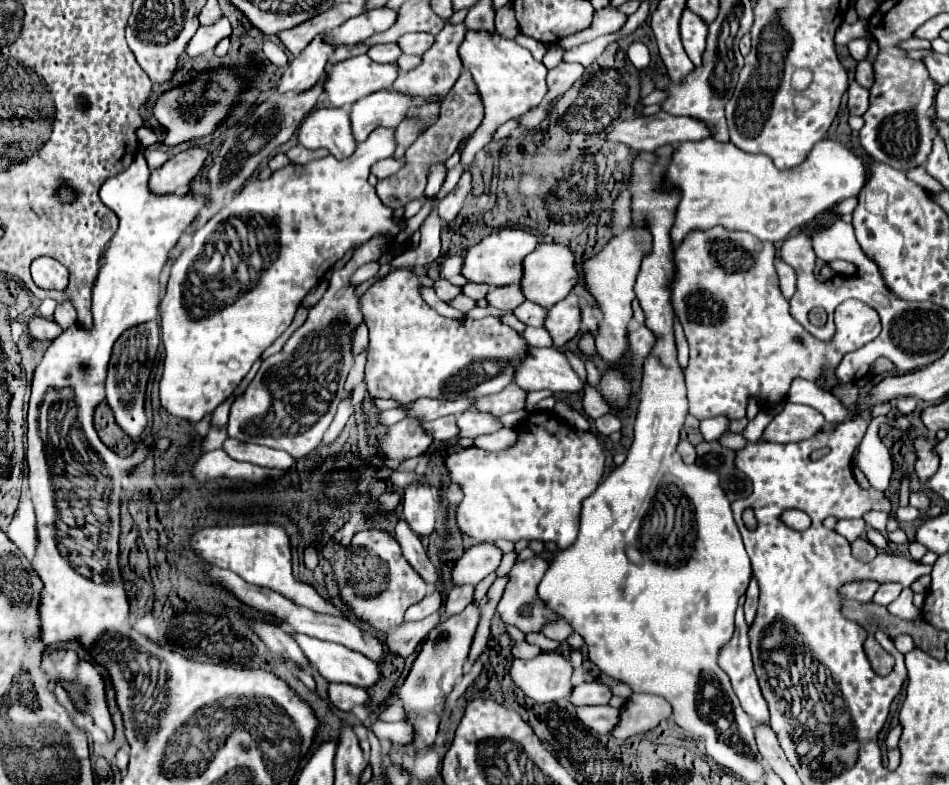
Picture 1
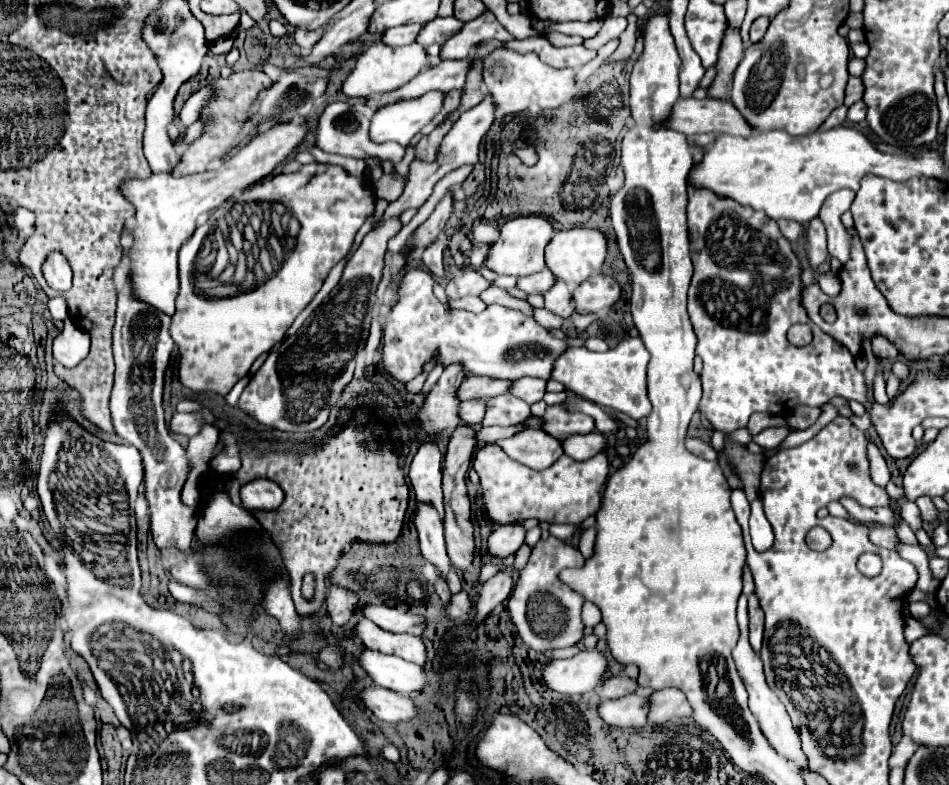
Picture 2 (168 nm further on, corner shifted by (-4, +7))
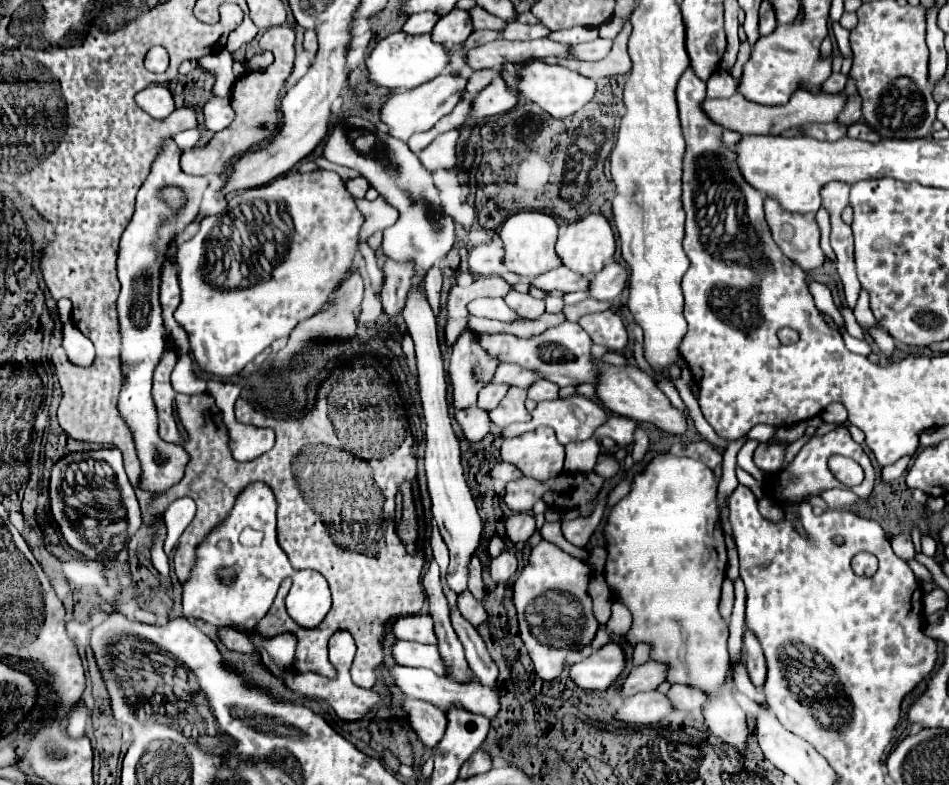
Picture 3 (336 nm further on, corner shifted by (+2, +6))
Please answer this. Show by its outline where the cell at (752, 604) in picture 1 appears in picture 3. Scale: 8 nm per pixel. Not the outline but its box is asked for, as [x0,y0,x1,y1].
[744,629,766,687]

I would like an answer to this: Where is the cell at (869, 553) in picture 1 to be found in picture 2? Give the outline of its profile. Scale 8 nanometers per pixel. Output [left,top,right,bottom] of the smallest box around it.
[870,526,900,550]

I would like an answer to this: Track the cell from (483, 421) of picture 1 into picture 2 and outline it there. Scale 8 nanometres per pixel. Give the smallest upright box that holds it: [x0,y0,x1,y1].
[482,394,530,426]

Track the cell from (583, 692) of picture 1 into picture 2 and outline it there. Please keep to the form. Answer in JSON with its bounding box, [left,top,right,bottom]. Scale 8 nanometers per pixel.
[600,676,638,698]

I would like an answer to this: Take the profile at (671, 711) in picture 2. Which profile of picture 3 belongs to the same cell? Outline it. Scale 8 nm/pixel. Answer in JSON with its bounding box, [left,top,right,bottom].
[666,685,706,713]

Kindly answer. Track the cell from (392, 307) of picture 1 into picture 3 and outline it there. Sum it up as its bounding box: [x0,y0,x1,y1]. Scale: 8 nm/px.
[474,321,596,387]

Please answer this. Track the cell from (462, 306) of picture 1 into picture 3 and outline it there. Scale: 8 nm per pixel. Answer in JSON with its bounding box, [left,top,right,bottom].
[504,291,544,319]

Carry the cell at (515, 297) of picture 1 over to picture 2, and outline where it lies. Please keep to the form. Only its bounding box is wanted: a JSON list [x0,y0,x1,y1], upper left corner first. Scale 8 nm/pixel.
[518,268,556,294]

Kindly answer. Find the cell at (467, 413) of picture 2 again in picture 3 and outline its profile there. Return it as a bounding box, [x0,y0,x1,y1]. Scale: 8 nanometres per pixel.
[476,385,508,409]

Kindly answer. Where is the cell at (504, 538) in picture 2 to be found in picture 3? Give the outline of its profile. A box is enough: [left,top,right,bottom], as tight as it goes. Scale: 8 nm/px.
[504,513,536,545]

